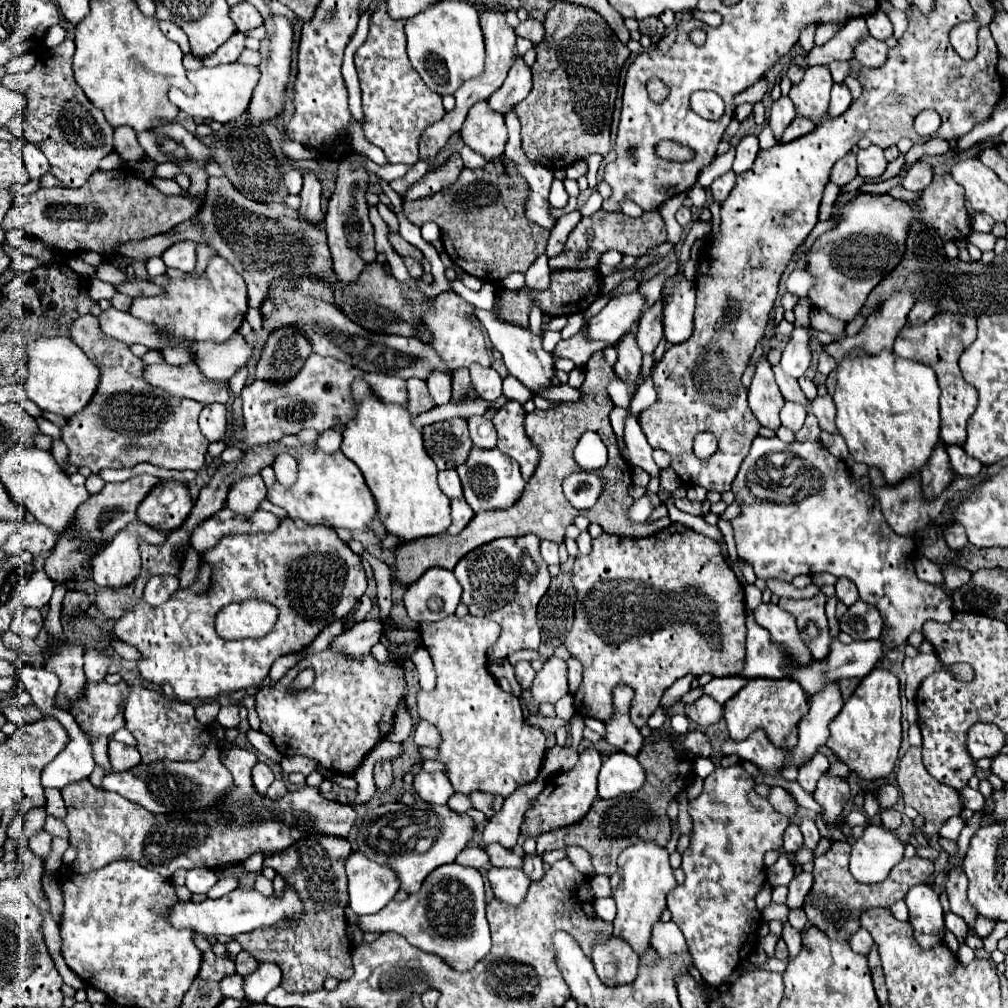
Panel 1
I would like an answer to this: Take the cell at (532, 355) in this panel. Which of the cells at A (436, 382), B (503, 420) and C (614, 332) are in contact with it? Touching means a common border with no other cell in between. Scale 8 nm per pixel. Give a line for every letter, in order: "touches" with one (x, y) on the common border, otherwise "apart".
A: apart
B: apart
C: apart

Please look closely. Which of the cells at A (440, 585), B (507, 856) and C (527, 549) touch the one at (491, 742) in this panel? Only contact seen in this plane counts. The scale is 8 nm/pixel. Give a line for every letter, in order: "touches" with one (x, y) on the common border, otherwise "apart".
A: touches (437, 619)
B: apart
C: touches (498, 634)

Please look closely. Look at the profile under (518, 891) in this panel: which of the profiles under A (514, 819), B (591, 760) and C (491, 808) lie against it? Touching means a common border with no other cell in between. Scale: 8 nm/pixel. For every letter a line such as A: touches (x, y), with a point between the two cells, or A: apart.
A: apart
B: apart
C: apart

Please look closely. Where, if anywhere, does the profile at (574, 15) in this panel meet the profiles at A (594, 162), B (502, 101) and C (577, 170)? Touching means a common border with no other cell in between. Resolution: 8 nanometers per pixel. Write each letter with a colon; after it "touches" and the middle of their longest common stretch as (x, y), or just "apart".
A: touches (595, 153)
B: touches (528, 92)
C: touches (575, 162)

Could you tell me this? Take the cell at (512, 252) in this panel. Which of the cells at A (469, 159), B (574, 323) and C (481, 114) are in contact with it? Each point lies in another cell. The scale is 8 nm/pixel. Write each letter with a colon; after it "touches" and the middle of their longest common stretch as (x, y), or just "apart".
A: touches (477, 167)
B: apart
C: touches (495, 157)

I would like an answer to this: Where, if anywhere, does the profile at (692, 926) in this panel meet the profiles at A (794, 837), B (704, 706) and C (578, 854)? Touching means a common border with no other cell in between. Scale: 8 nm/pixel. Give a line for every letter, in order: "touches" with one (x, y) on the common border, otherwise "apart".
A: touches (783, 834)
B: apart
C: apart

